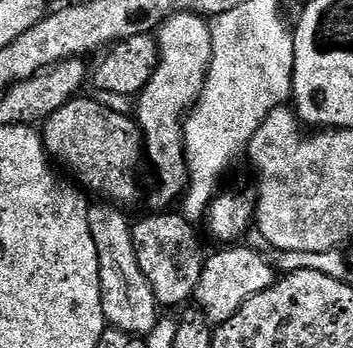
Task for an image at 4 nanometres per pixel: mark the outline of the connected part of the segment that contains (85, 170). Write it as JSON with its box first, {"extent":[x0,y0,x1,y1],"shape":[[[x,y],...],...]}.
{"extent":[45,96,139,204],"shape":[[[78,96],[63,104],[59,112],[45,119],[45,153],[54,163],[62,162],[82,187],[90,186],[101,197],[98,199],[109,204],[125,204],[121,202],[129,202],[137,194],[133,187],[133,169],[137,166],[137,150],[139,154],[138,127],[130,117],[85,97]]]}

